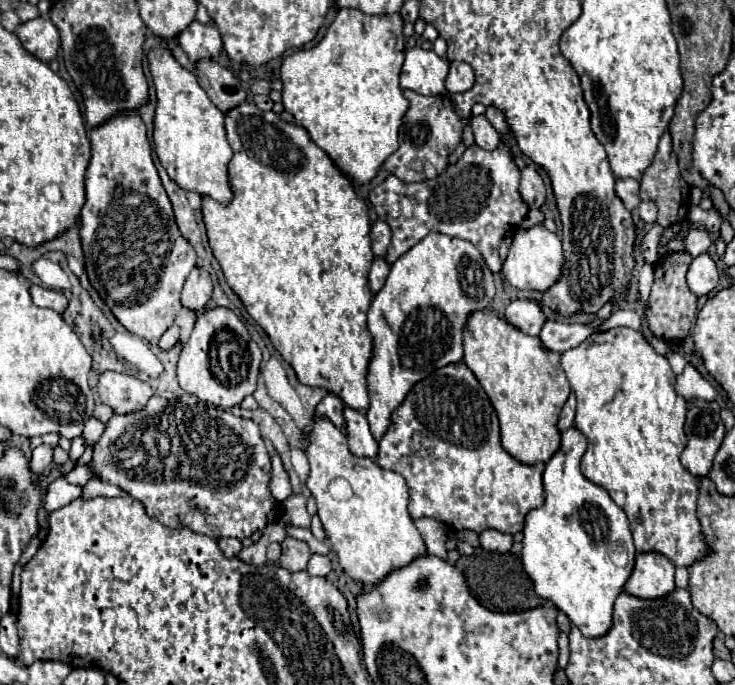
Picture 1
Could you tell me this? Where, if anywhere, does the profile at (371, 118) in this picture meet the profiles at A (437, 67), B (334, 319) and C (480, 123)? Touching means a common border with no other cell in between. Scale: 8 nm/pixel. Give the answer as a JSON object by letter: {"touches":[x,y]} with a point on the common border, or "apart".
{"A":{"touches":[401,69]},"B":{"touches":[324,151]},"C":"apart"}

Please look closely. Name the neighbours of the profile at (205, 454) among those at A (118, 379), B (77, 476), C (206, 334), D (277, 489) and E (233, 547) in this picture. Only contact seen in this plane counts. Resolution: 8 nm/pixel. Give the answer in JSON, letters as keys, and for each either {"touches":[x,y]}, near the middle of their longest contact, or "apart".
{"A":{"touches":[135,411]},"B":{"touches":[92,470]},"C":{"touches":[207,403]},"D":{"touches":[269,483]},"E":{"touches":[230,536]}}

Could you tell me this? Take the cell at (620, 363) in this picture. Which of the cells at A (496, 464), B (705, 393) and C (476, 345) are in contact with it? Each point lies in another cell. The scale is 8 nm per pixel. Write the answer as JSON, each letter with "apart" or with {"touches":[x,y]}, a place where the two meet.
{"A":"apart","B":{"touches":[676,391]},"C":{"touches":[565,373]}}

